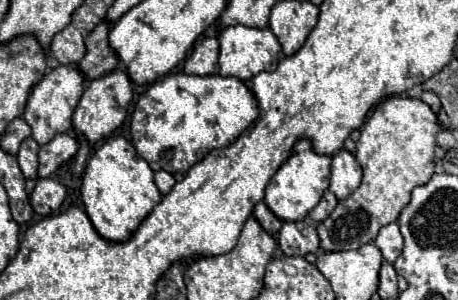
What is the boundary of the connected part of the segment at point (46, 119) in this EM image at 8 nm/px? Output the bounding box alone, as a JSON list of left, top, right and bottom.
[25,65,83,145]

